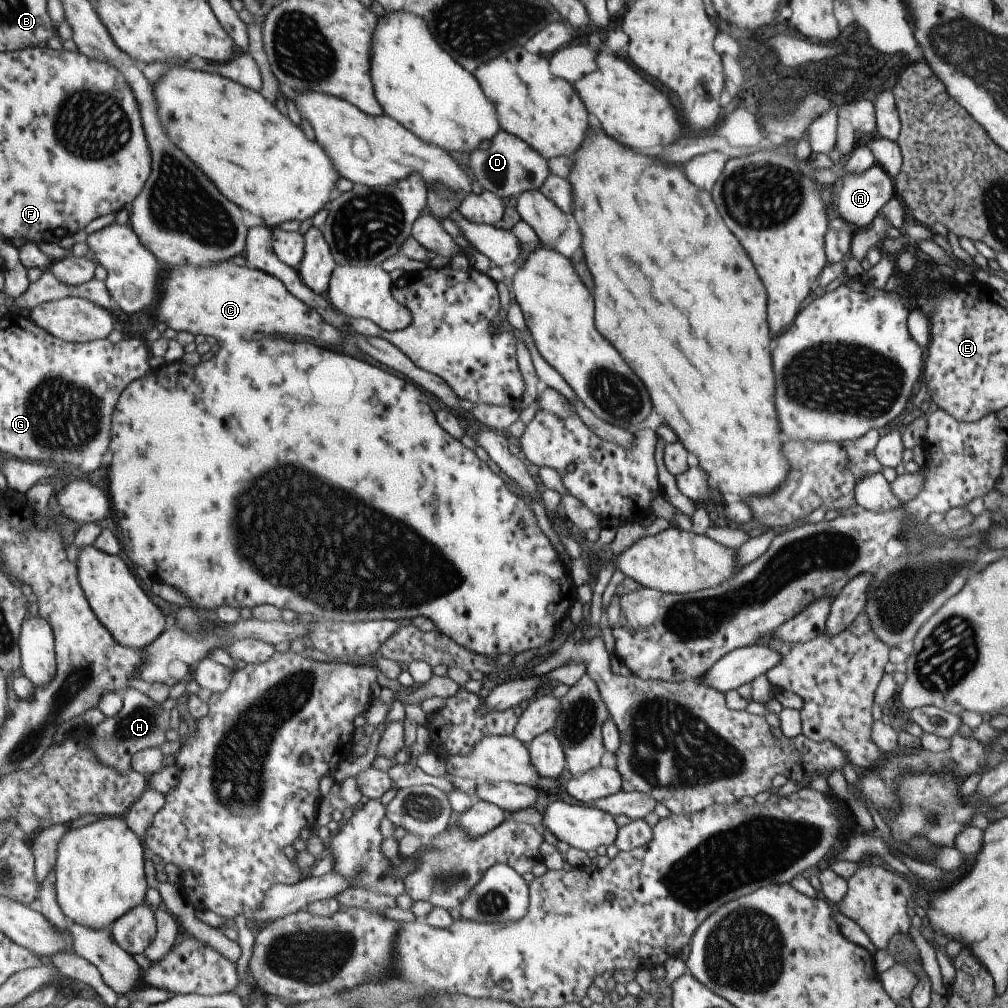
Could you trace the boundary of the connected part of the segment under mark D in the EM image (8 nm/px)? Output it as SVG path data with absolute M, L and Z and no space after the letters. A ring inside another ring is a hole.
M501 129L489 142L481 142L475 150L469 150L467 173L475 189L487 190L500 199L538 189L550 175L547 163L540 154L520 138Z

